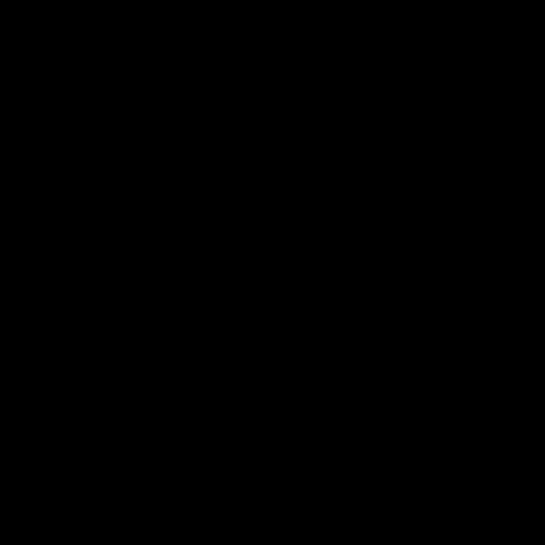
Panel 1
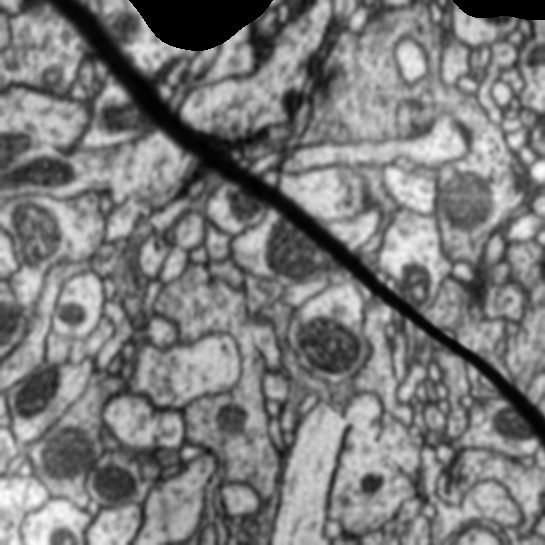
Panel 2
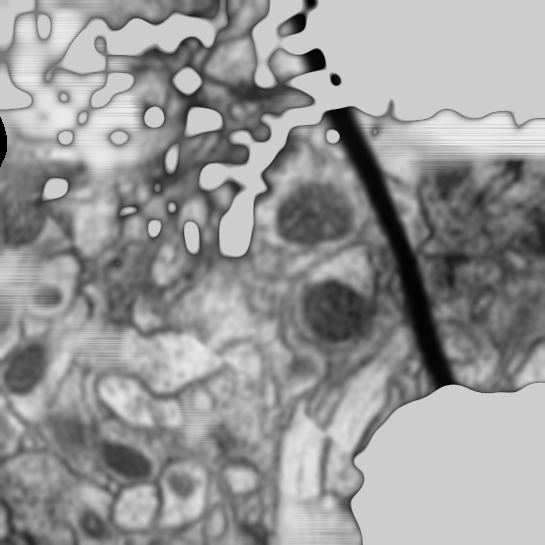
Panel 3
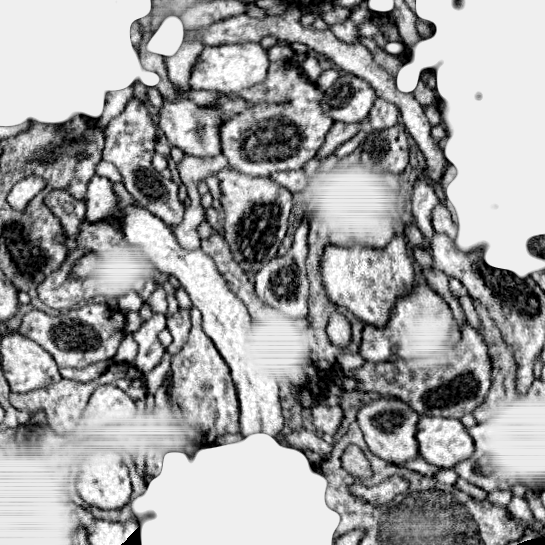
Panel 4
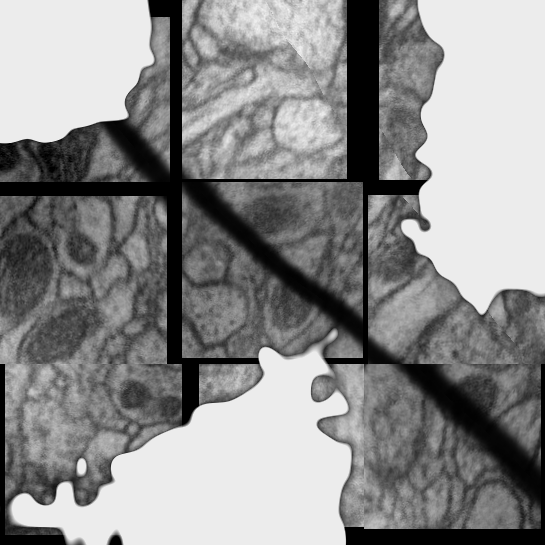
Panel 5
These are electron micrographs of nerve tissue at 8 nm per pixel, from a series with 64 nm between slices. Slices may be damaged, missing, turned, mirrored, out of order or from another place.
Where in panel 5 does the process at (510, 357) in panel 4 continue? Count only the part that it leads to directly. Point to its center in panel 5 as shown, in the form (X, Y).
(100, 410)

